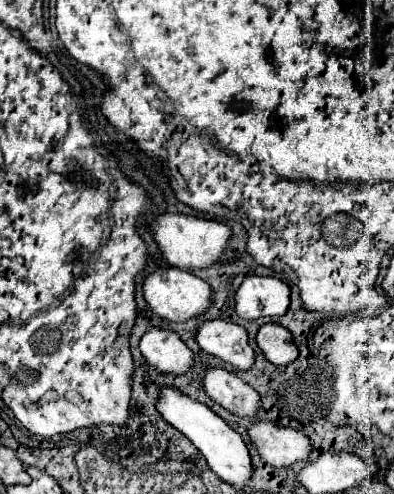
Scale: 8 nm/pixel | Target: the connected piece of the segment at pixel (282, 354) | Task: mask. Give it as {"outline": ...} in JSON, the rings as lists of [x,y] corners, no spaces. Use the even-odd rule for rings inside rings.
{"outline":[[[278,323],[262,325],[256,335],[256,343],[274,365],[288,365],[298,357],[298,347],[292,333]]]}

